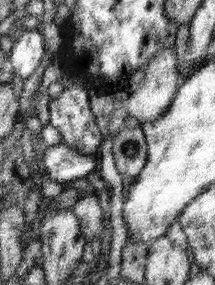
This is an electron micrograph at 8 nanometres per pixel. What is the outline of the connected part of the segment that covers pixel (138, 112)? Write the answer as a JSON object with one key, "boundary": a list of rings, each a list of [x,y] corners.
{"boundary":[[[161,46],[157,54],[145,66],[141,87],[129,93],[123,107],[129,116],[135,117],[142,125],[159,118],[171,105],[180,85],[179,69],[175,66],[175,46]]]}

